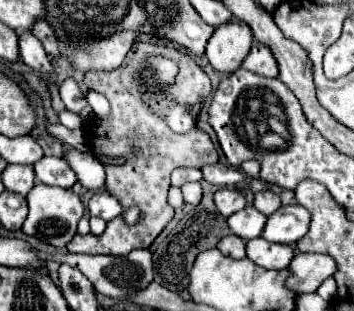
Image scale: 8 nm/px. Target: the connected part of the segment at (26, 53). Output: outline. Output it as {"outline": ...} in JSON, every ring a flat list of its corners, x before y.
{"outline":[[24,32,18,38,18,52,20,52,20,60,32,70,38,70,42,74,50,74,54,70,50,58,42,48,42,42,36,36,32,36,32,32]]}

